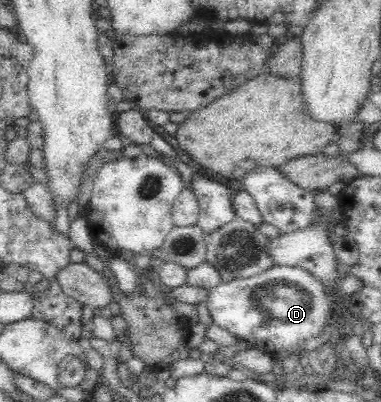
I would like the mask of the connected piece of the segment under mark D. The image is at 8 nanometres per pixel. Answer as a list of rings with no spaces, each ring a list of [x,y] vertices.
[[[277,265],[253,277],[221,282],[205,299],[213,324],[271,357],[295,354],[305,340],[321,337],[330,323],[331,305],[324,285],[312,273]]]

